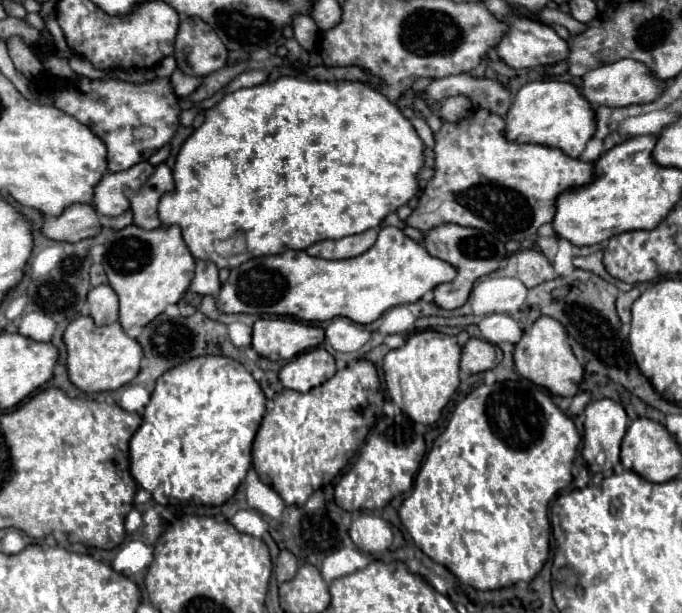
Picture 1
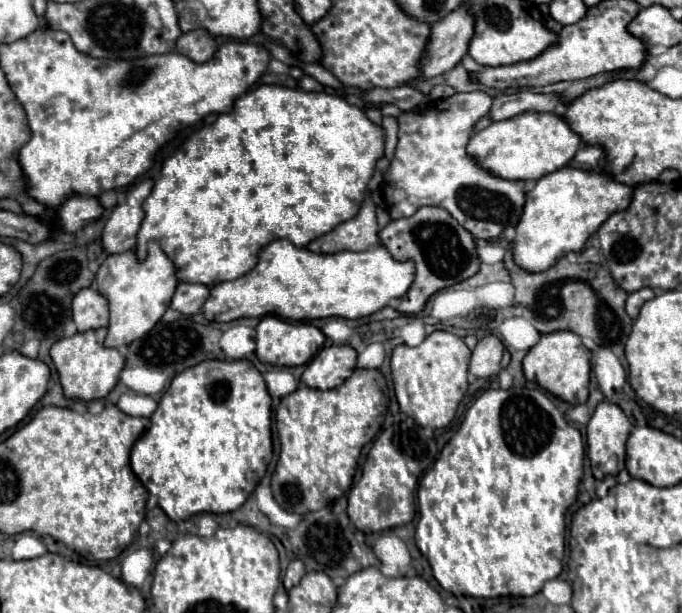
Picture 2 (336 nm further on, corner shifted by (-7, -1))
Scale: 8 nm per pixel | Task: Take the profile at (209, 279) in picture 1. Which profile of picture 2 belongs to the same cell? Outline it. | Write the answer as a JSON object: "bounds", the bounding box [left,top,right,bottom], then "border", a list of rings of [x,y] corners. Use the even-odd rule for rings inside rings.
{"bounds":[171,281,209,315],"border":[[[181,281],[171,299],[171,307],[183,315],[195,315],[201,311],[207,297],[209,297],[207,285],[193,285],[193,283]]]}

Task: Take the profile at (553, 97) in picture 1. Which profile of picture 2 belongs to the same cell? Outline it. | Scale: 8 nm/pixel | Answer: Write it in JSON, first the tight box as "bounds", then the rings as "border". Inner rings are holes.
{"bounds":[467,113,581,181],"border":[[[519,113],[511,119],[495,121],[483,131],[475,133],[467,145],[469,155],[477,157],[477,161],[489,169],[491,173],[503,179],[521,179],[521,181],[537,181],[543,175],[549,175],[575,157],[581,145],[581,137],[569,127],[569,123],[557,113]]]}

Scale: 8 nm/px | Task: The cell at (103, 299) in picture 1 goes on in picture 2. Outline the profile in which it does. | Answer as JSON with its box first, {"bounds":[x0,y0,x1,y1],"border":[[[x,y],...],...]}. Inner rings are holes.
{"bounds":[73,287,109,331],"border":[[[95,287],[79,291],[73,299],[73,321],[77,323],[79,331],[107,327],[109,325],[107,299]]]}

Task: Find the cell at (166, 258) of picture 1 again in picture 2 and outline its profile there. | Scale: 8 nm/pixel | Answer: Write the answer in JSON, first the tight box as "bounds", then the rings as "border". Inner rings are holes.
{"bounds":[95,241,179,347],"border":[[[155,241],[151,243],[151,249],[145,261],[139,261],[135,251],[109,255],[101,263],[95,281],[97,281],[97,291],[103,297],[107,297],[109,311],[111,311],[109,333],[105,337],[107,347],[131,345],[135,339],[141,339],[145,333],[149,333],[153,325],[167,311],[171,297],[175,293],[175,287],[179,283],[175,275],[175,263],[165,255],[165,251]]]}

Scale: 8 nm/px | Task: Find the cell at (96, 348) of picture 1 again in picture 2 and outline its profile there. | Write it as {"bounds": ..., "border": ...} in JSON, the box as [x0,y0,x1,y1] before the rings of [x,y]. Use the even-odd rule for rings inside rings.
{"bounds":[51,331,125,401],"border":[[[95,331],[75,333],[73,337],[63,337],[51,347],[51,359],[59,371],[59,381],[63,385],[65,397],[77,397],[83,401],[103,399],[119,381],[119,373],[125,367],[125,357],[117,349],[109,349],[97,341]]]}

